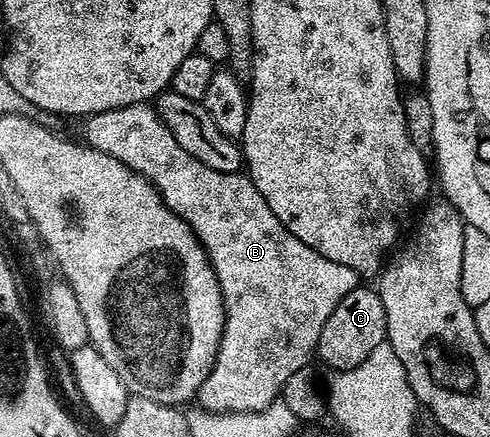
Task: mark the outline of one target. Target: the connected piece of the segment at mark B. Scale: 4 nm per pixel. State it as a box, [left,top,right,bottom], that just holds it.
[84,103,359,411]

